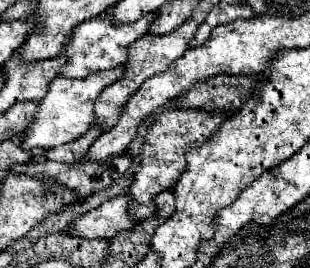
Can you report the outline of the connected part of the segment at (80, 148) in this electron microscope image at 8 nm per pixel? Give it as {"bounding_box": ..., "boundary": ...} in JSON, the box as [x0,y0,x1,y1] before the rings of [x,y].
{"bounding_box":[46,128,100,164],"boundary":[[[90,128],[82,138],[74,140],[74,142],[68,142],[68,144],[64,144],[64,146],[58,146],[58,148],[48,150],[48,152],[46,152],[46,158],[48,158],[48,160],[60,160],[60,162],[72,164],[72,162],[76,162],[78,158],[82,158],[82,156],[88,152],[90,144],[92,144],[98,136],[100,136],[100,128]]]}

